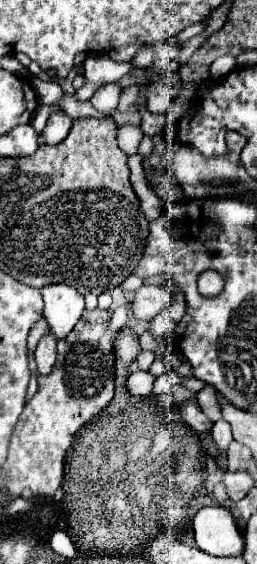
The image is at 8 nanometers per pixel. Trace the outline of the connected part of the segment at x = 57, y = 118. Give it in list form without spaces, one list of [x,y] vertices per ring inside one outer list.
[[[64,111],[50,113],[50,117],[46,121],[46,127],[44,127],[44,133],[42,133],[44,143],[56,145],[56,143],[64,141],[68,131],[70,131],[70,125],[72,125],[72,119]]]

